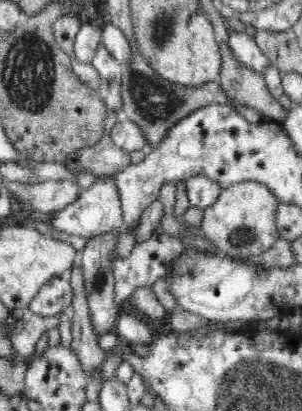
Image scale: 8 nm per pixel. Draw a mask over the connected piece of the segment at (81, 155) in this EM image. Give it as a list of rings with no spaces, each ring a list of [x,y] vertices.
[[[107,135],[101,139],[101,145],[93,145],[70,153],[61,162],[64,167],[82,173],[91,173],[96,177],[113,177],[115,173],[127,169],[130,164],[137,165],[145,160],[147,152],[144,150],[128,153],[112,143],[113,139]]]

